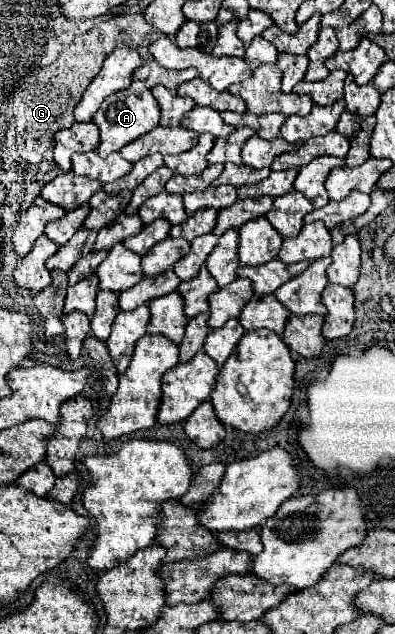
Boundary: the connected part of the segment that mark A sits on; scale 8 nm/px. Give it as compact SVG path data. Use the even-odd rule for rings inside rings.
M132 81L132 85L124 91L118 91L114 95L110 95L100 109L94 113L92 121L98 125L100 129L100 147L98 147L98 155L106 157L114 151L120 151L126 143L142 137L144 133L152 131L158 121L160 121L160 105L154 99L152 91L142 83L142 81Z

